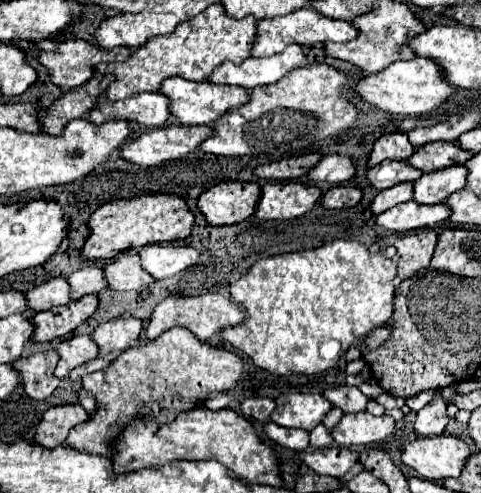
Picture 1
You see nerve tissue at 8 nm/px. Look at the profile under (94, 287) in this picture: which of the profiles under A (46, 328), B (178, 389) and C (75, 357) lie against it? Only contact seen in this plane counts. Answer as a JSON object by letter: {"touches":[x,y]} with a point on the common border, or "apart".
{"A":{"touches":[85,295]},"B":"apart","C":"apart"}

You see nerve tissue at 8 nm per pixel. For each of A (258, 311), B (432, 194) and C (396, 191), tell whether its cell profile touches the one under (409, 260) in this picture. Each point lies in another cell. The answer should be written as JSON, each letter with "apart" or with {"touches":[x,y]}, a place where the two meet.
{"A":{"touches":[396,269]},"B":"apart","C":"apart"}

